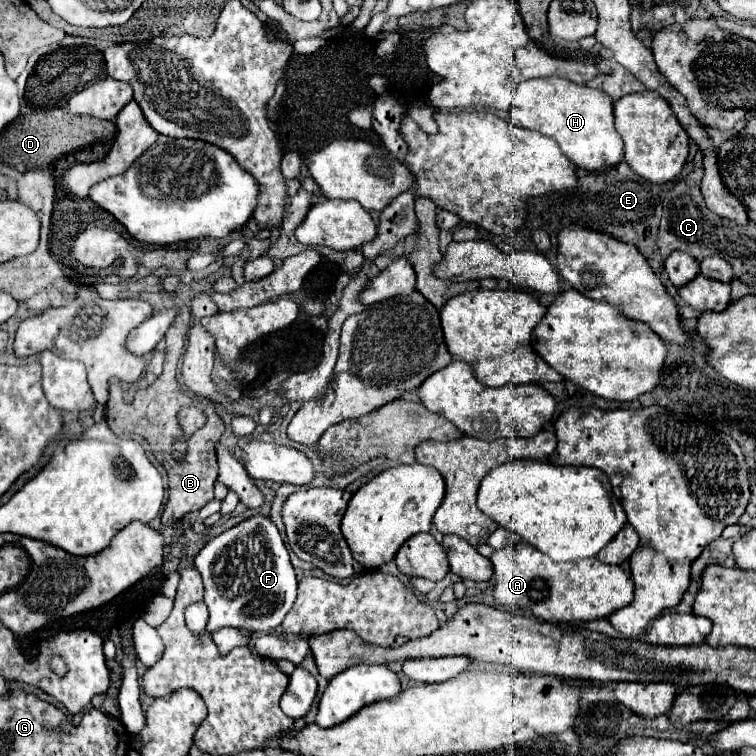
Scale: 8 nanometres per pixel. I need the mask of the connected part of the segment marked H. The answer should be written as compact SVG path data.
M557 76L533 78L529 82L521 82L515 90L509 114L519 126L555 138L565 156L579 168L597 172L623 160L623 140L613 122L613 100L601 90Z

